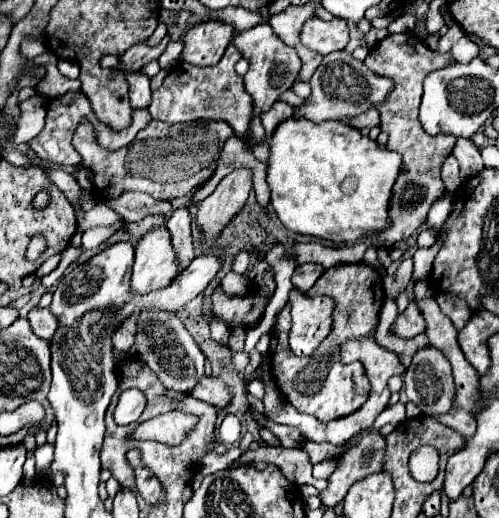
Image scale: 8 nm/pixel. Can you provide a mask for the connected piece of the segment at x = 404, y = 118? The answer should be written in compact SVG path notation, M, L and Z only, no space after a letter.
M401 32L401 34L389 34L383 38L365 58L367 68L379 76L387 76L393 80L395 90L391 90L391 96L383 104L379 104L379 114L381 114L381 130L389 134L387 146L403 156L403 166L401 174L397 178L397 184L393 188L393 198L391 198L391 220L393 226L385 232L379 234L381 240L387 242L385 248L389 248L393 242L409 238L417 228L423 226L425 216L435 200L441 198L445 192L445 184L441 180L441 164L443 160L453 152L455 146L455 136L443 134L443 142L435 142L435 136L429 136L423 132L419 120L417 120L417 110L421 102L421 92L423 92L423 80L429 72L439 70L443 66L455 64L451 52L433 52L429 50L415 34L411 32Z

